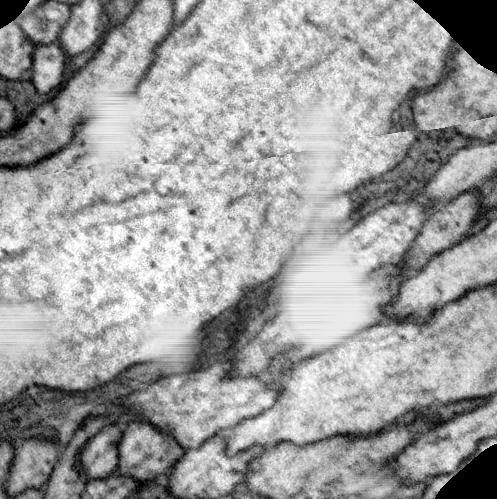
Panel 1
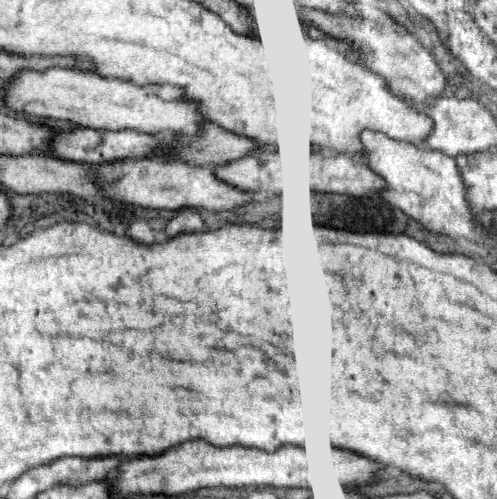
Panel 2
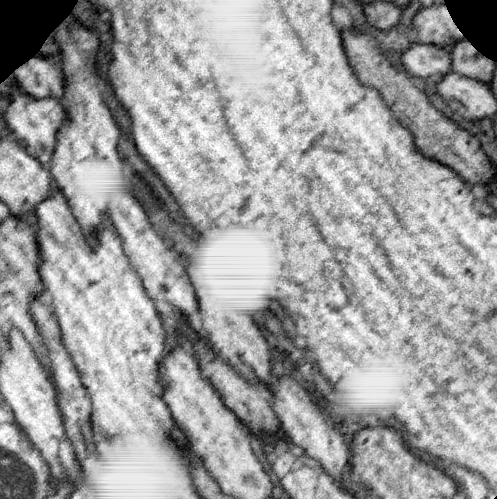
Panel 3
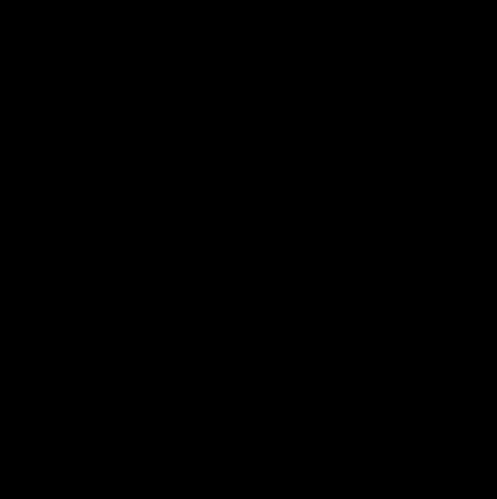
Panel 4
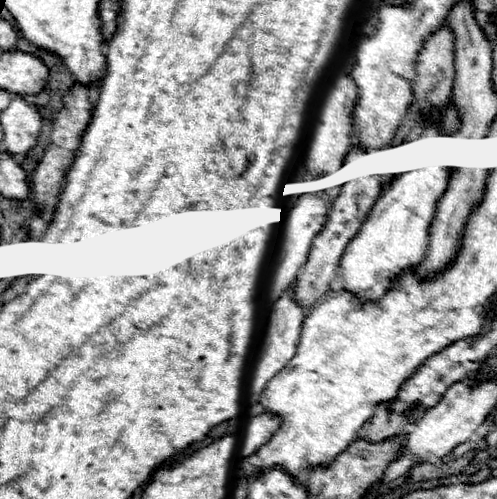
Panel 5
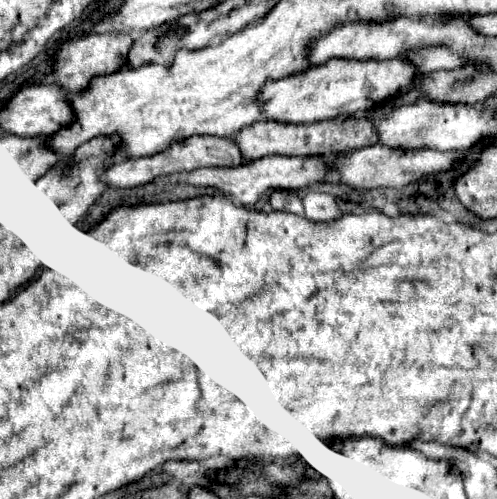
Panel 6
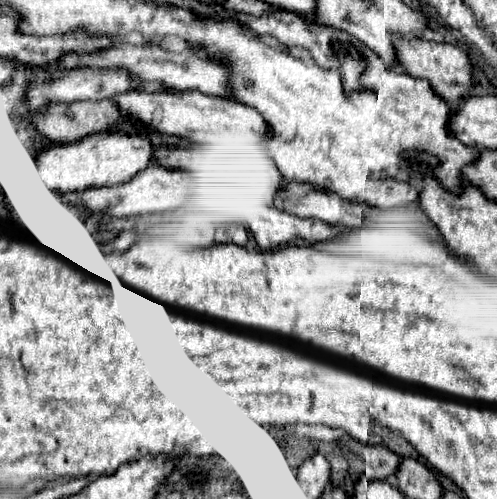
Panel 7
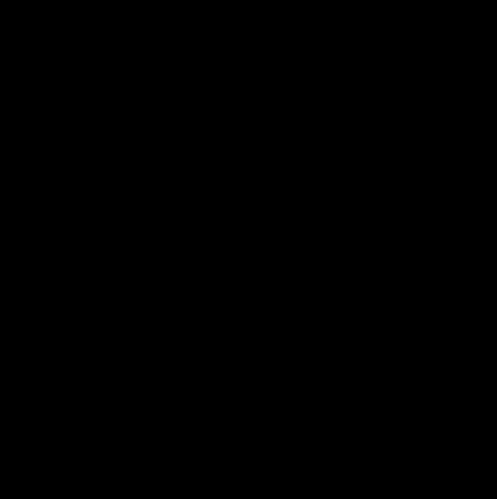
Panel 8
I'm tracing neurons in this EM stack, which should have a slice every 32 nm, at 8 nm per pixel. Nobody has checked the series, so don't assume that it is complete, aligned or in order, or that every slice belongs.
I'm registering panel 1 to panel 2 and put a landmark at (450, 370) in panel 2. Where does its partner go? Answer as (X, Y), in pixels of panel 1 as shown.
(55, 274)

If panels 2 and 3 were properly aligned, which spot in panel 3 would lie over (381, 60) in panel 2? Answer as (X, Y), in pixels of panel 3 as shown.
(35, 293)

